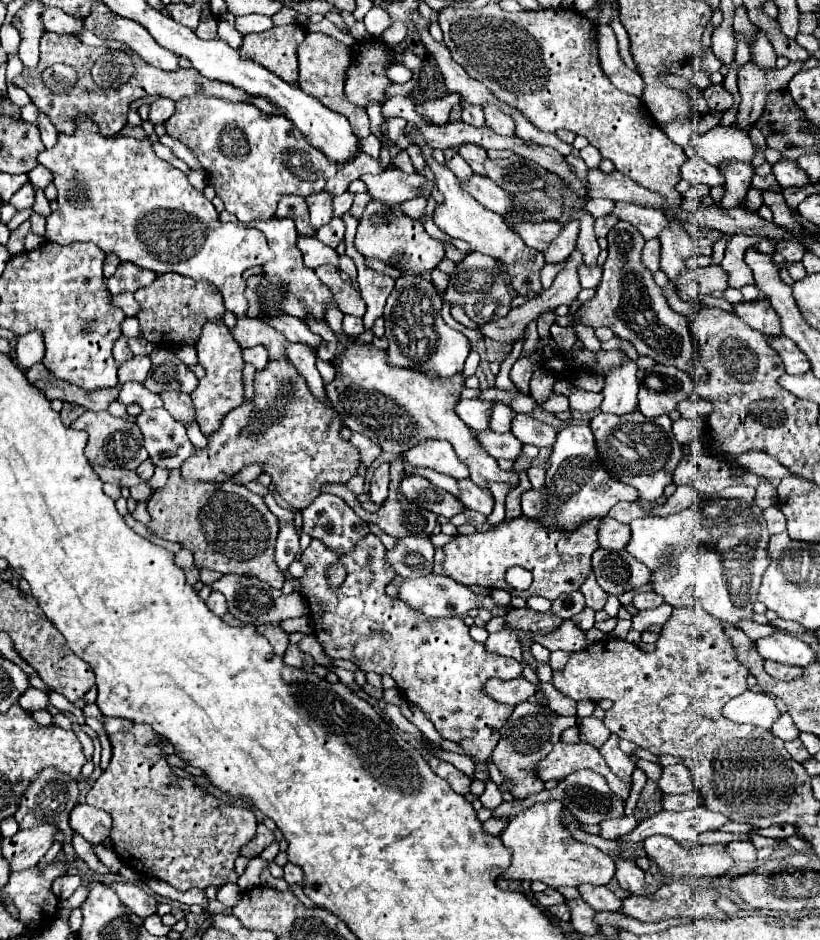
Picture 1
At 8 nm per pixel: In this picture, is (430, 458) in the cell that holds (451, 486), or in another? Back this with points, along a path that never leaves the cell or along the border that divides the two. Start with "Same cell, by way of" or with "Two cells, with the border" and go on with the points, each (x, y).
Two cells, with the border (404, 462), (408, 462), (411, 466), (417, 468), (431, 468), (435, 472), (452, 476), (458, 481)

